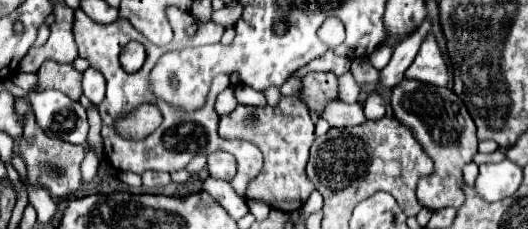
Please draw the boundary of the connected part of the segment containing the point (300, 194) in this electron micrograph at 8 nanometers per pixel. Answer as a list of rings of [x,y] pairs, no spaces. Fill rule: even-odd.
[[[283,97],[277,107],[249,107],[237,105],[231,113],[221,117],[219,135],[223,139],[241,139],[257,145],[265,157],[265,167],[259,177],[249,185],[247,197],[263,201],[271,209],[285,213],[297,211],[303,207],[315,185],[305,173],[309,159],[309,147],[315,141],[315,125],[309,115],[309,109],[297,97]]]

